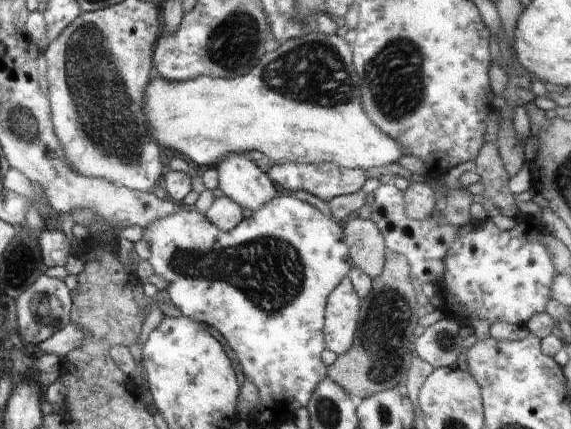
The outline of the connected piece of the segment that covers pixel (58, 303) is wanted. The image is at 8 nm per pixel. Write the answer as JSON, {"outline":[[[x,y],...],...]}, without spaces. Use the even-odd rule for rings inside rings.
{"outline":[[[43,275],[20,297],[18,305],[20,313],[19,333],[22,333],[20,342],[23,344],[40,346],[73,322],[73,290],[64,279],[60,280],[50,277],[50,275]]]}

